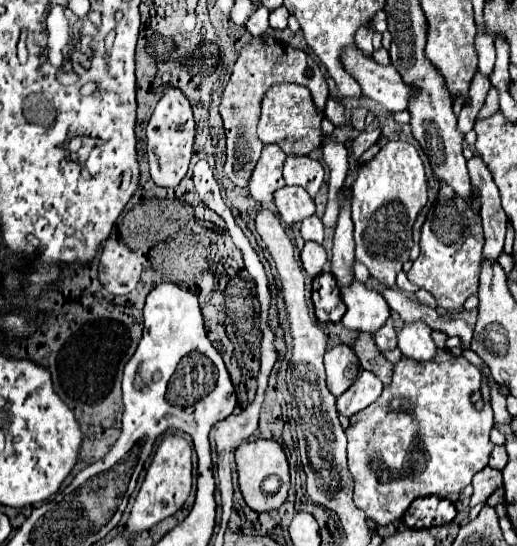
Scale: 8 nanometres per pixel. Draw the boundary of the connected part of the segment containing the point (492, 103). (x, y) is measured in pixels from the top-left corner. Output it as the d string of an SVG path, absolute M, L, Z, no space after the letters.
M492 87L490 89L490 93L488 93L488 97L486 97L486 103L484 103L484 107L480 109L480 117L488 117L488 115L492 115L494 111L498 109L498 91Z

